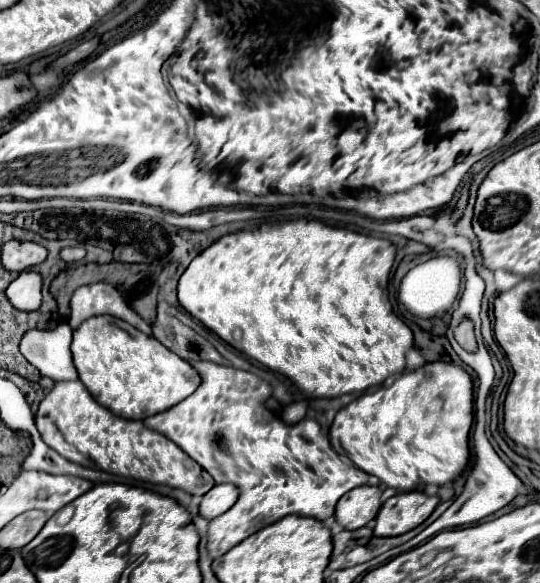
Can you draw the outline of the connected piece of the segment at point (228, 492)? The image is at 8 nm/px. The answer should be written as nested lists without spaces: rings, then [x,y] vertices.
[[[219,484],[213,486],[201,500],[201,516],[207,520],[213,520],[215,516],[221,516],[223,512],[227,512],[235,502],[237,502],[239,490],[233,484]]]

